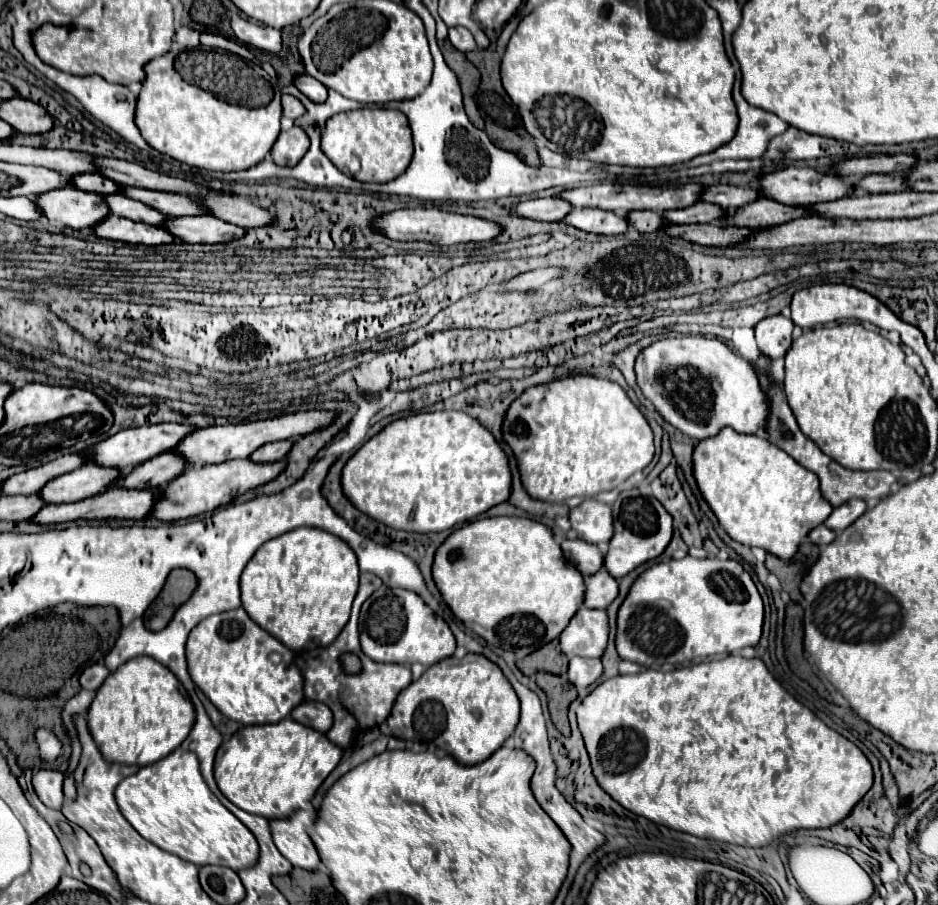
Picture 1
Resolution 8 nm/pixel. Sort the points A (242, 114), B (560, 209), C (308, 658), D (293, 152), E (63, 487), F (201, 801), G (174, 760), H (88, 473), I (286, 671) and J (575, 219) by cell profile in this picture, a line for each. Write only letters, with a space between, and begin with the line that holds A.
A
B
C
D
E H
F G
I
J

